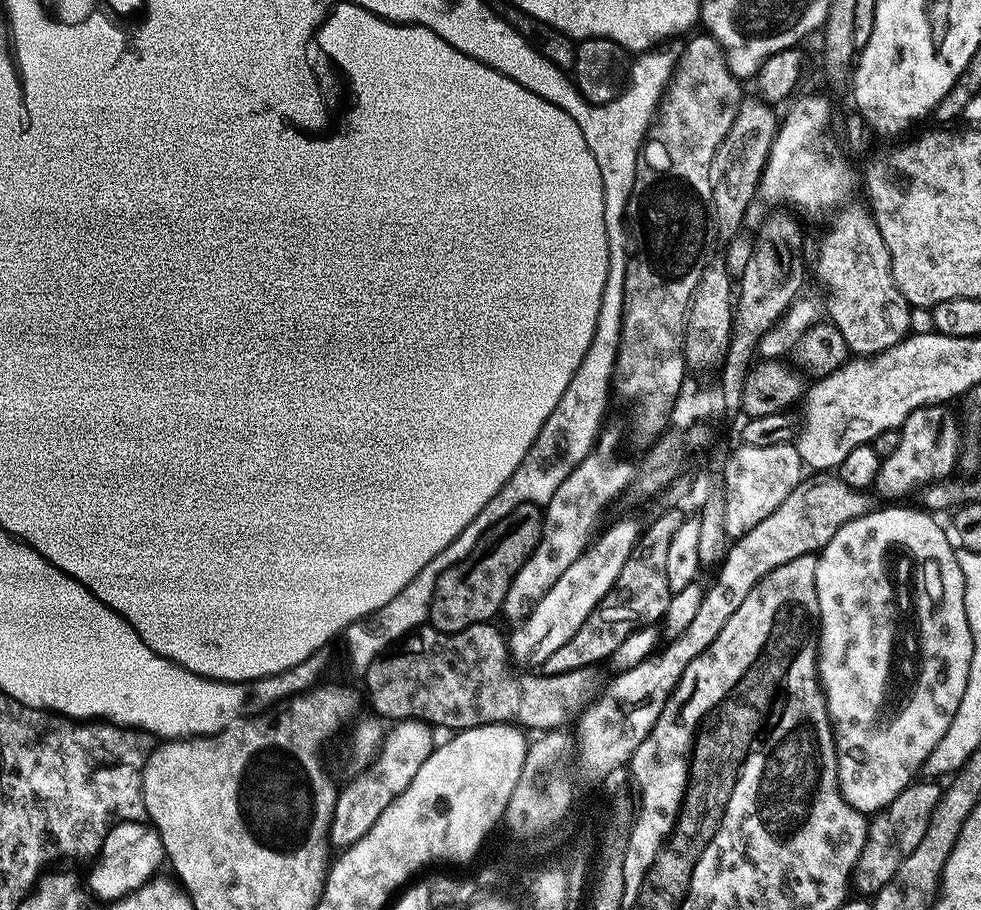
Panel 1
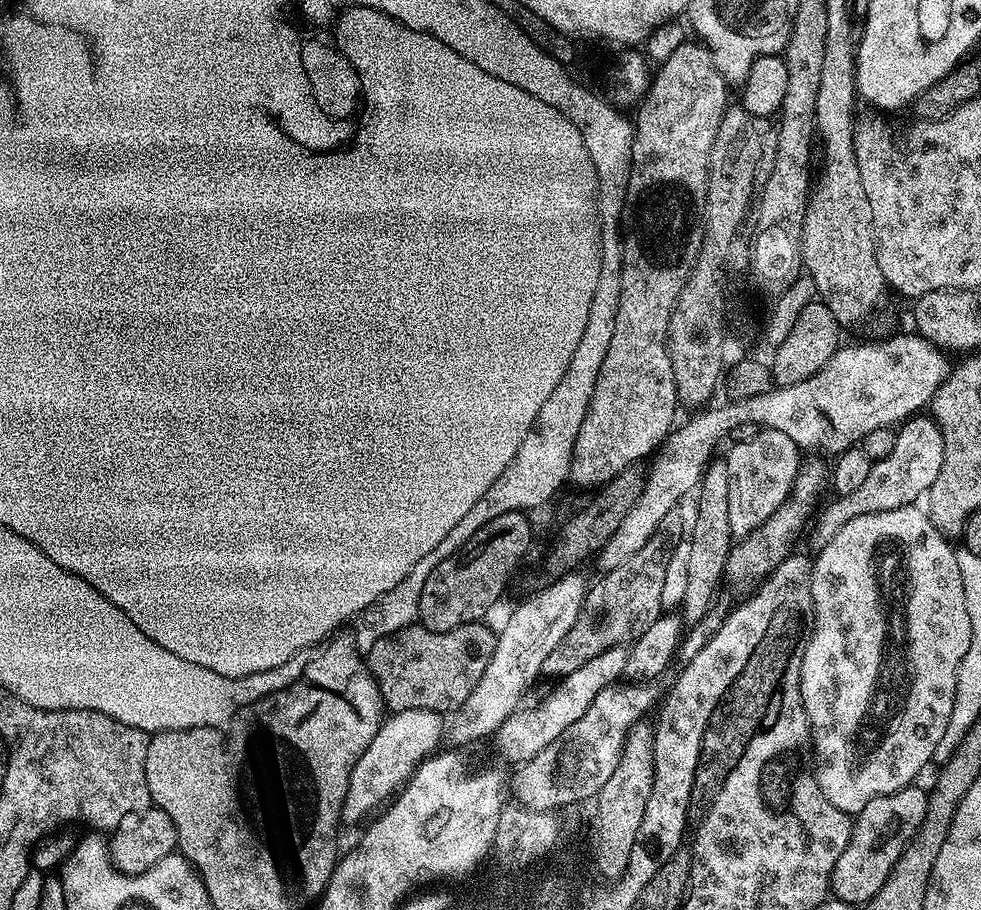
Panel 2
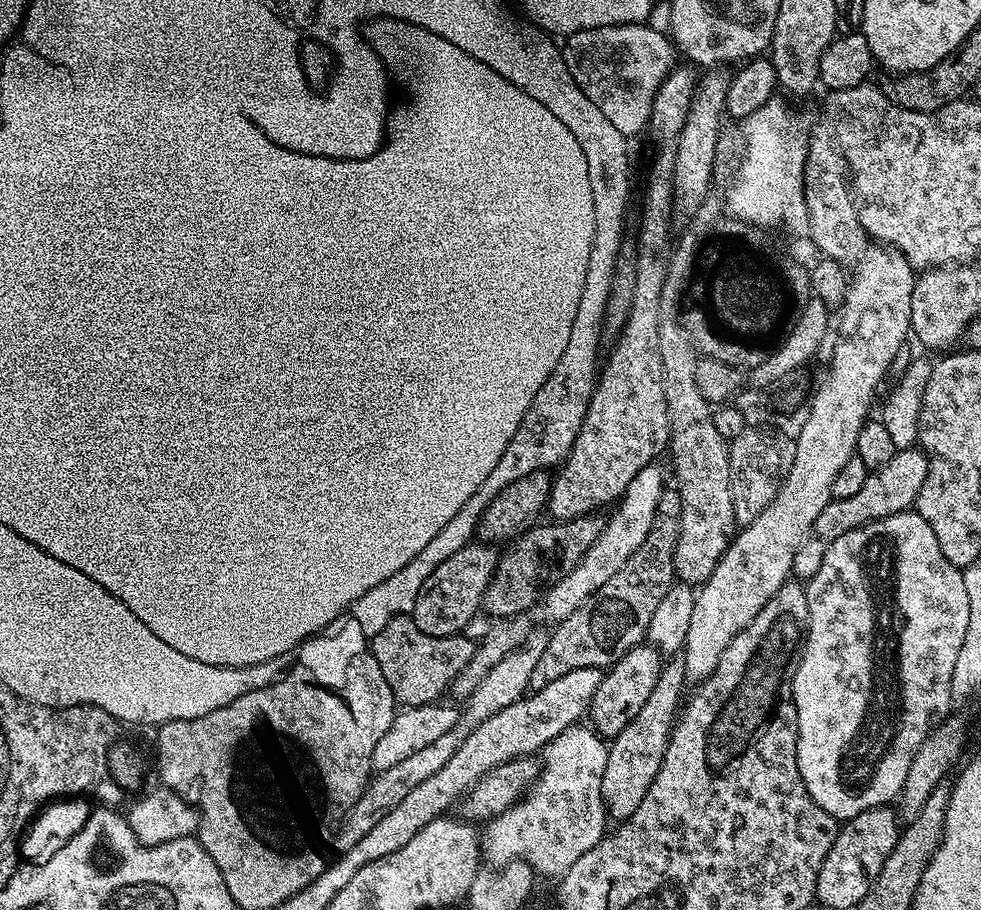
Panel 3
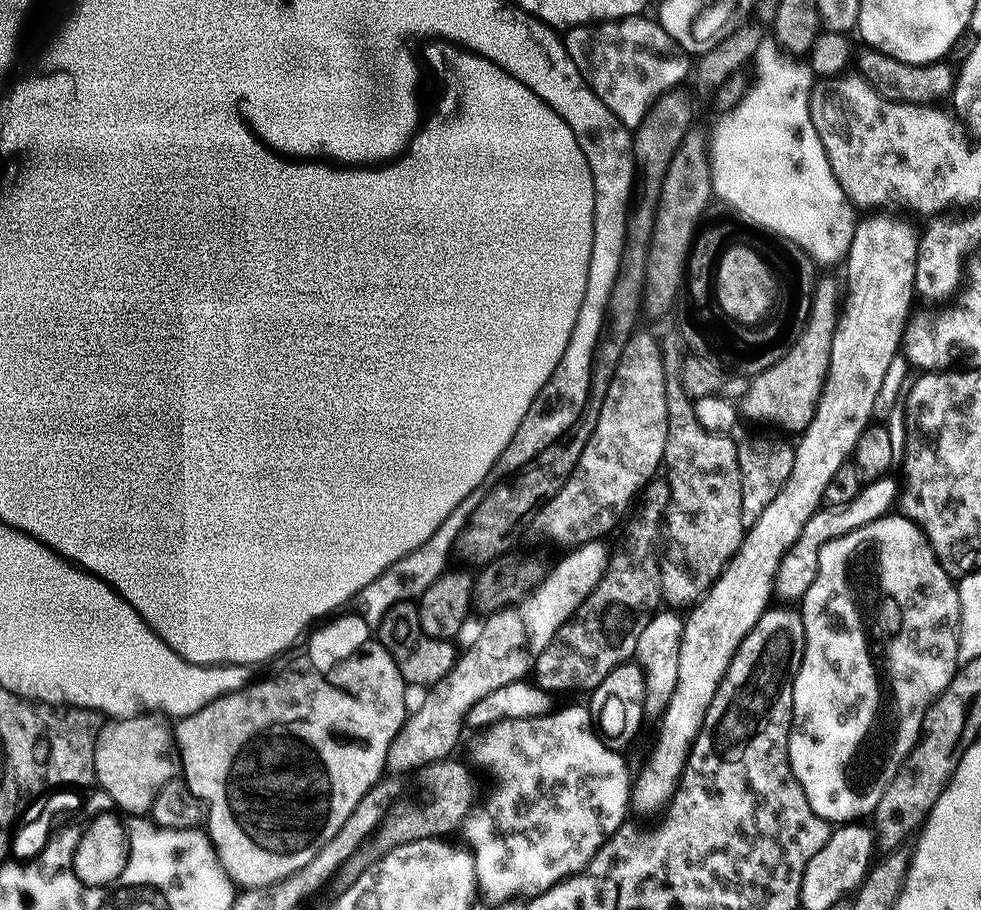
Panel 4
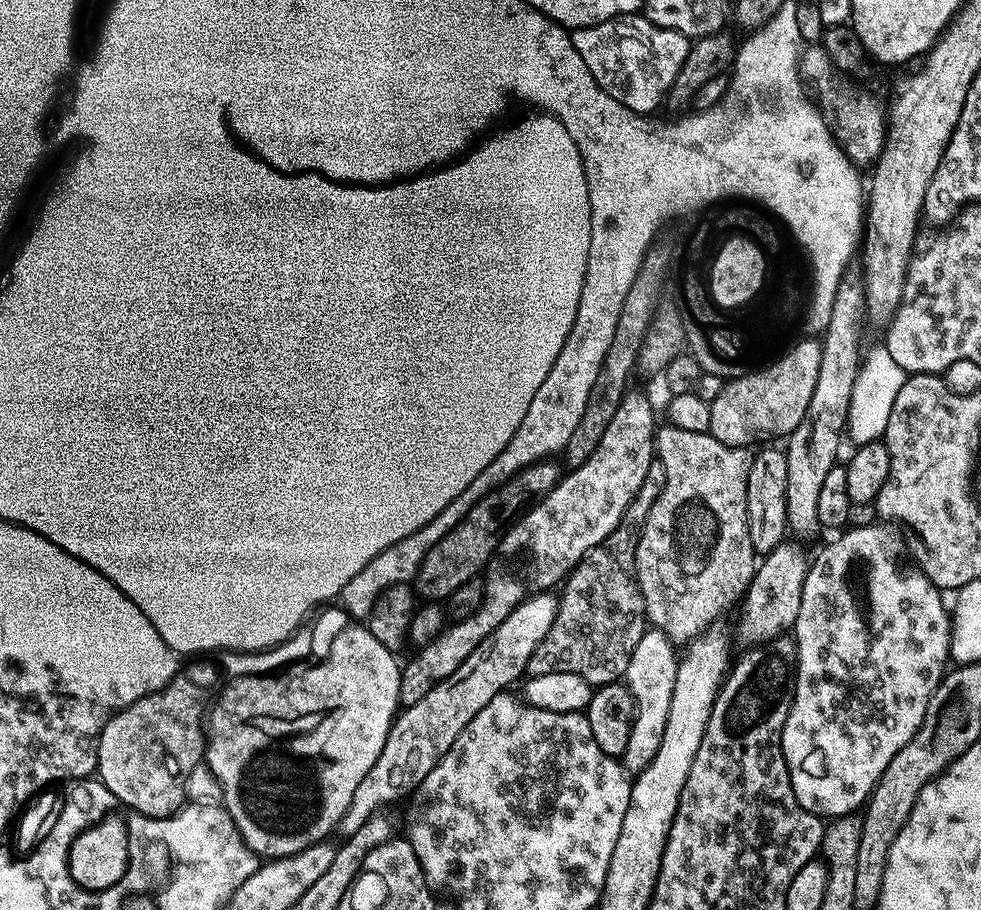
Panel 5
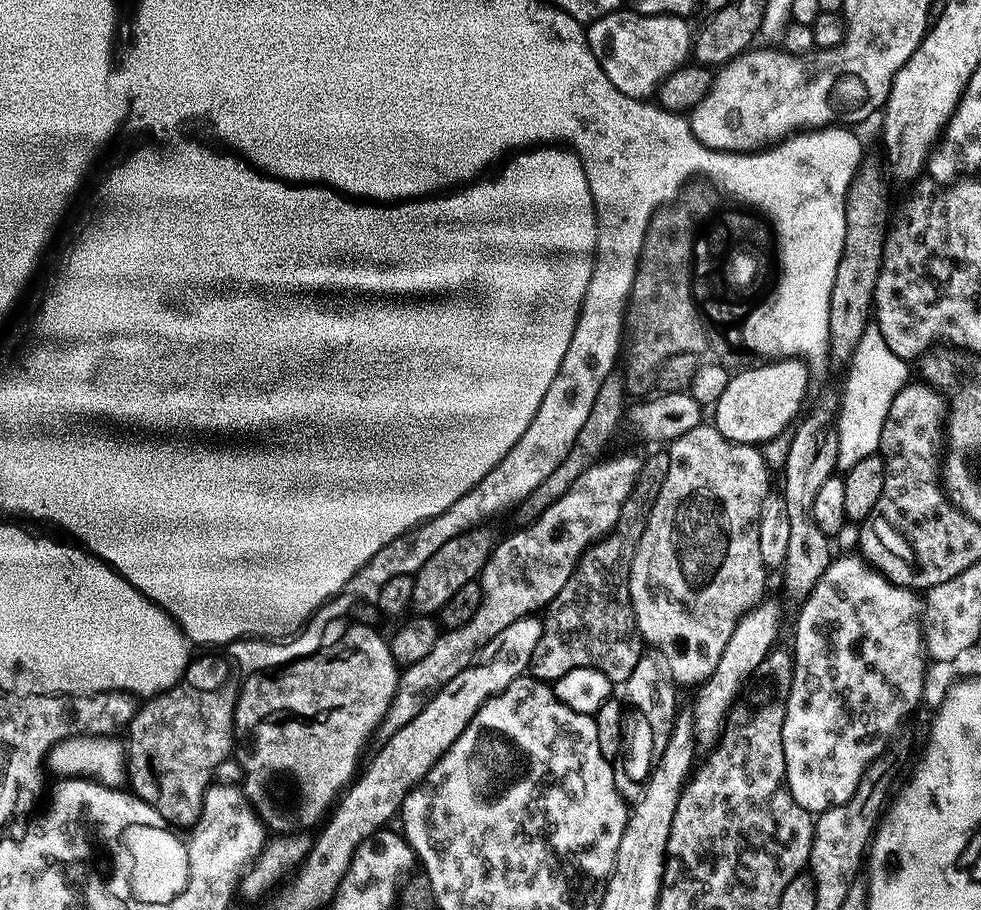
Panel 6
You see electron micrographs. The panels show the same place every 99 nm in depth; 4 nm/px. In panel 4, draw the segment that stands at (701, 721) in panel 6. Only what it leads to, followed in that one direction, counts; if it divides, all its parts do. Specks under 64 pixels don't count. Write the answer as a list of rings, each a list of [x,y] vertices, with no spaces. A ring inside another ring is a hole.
[[[887,475],[880,477],[879,480],[867,481],[854,498],[854,502],[846,502],[846,506],[837,508],[824,506],[819,512],[813,514],[810,522],[806,522],[802,526],[802,534],[798,534],[794,544],[784,552],[782,562],[778,566],[774,585],[774,596],[777,601],[799,602],[803,600],[806,590],[810,590],[810,582],[814,582],[814,578],[818,574],[818,554],[820,548],[826,546],[826,542],[830,542],[842,534],[850,534],[893,511],[898,500],[898,484],[897,481],[895,484],[892,479],[891,475]]]

